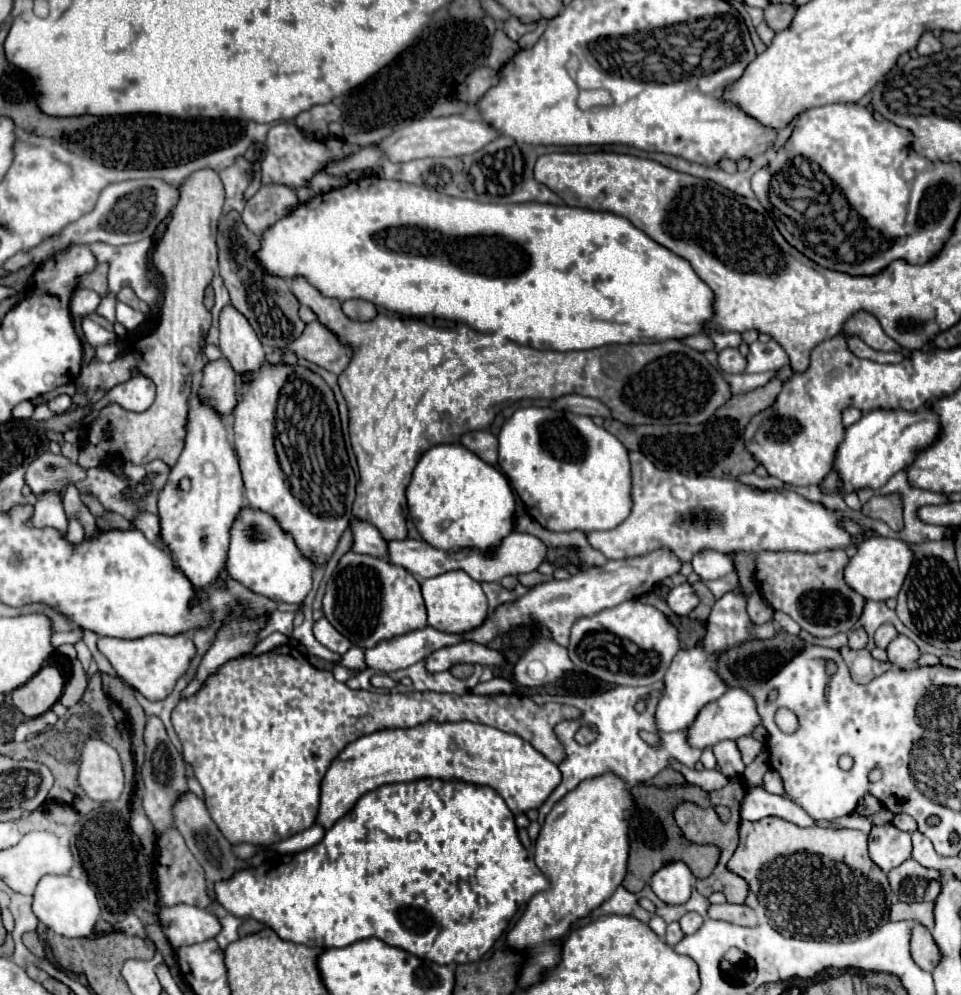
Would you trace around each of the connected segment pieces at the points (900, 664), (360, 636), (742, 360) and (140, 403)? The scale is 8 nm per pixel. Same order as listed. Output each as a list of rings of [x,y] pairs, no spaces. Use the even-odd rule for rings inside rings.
[[[896,636],[888,646],[888,660],[892,666],[896,666],[900,670],[916,668],[918,658],[920,658],[918,646],[906,636]]]
[[[348,552],[338,562],[324,594],[324,616],[358,648],[372,648],[382,640],[426,626],[426,606],[418,580],[388,560]]]
[[[726,348],[726,350],[722,350],[720,356],[718,356],[718,364],[720,364],[720,368],[722,368],[724,372],[728,372],[728,374],[744,372],[746,362],[748,362],[746,356],[742,356],[738,348]]]
[[[138,372],[130,380],[114,386],[110,392],[106,392],[106,396],[96,402],[91,412],[84,418],[84,425],[88,425],[108,402],[116,402],[132,412],[144,412],[152,406],[154,396],[156,396],[154,382]]]

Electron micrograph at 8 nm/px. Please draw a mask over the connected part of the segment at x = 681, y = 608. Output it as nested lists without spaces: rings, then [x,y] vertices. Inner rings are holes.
[[[686,582],[680,586],[674,586],[668,594],[668,606],[678,614],[678,616],[688,616],[696,606],[698,606],[698,596],[694,588]]]

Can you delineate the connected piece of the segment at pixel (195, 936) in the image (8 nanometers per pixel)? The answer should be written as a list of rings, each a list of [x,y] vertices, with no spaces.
[[[188,904],[162,906],[158,912],[158,922],[172,948],[192,946],[210,940],[222,928],[218,918],[210,910]]]

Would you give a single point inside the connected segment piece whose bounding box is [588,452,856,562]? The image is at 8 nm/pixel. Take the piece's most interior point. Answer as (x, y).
(689, 515)

